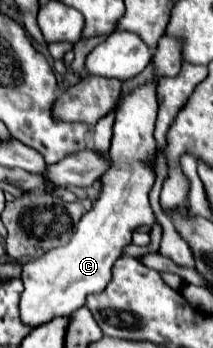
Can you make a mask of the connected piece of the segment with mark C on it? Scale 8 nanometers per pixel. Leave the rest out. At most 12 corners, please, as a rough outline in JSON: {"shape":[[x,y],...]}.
{"shape":[[155,79],[121,99],[111,169],[73,239],[23,265],[21,323],[69,317],[101,293],[139,225],[157,223]]}

